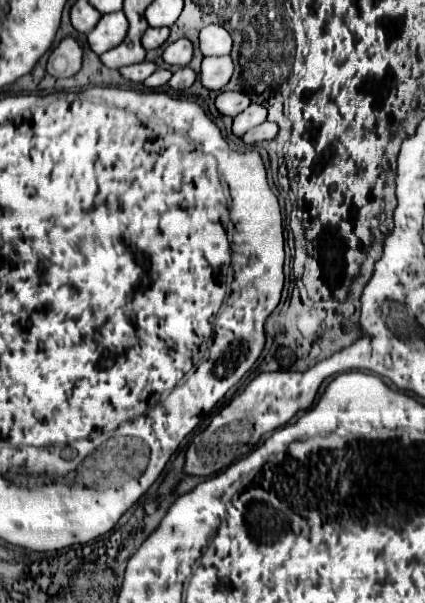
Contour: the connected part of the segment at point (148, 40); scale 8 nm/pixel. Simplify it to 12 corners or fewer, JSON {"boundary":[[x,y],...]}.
{"boundary":[[149,27],[143,35],[145,49],[157,49],[167,41],[169,27]]}

